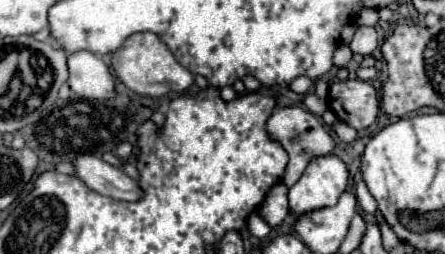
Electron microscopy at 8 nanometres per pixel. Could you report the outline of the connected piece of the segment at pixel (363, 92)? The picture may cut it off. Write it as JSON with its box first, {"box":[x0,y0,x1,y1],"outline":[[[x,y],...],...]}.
{"box":[329,79,377,129],"outline":[[[361,79],[335,81],[329,87],[329,107],[339,121],[355,129],[367,129],[377,119],[377,91]]]}

